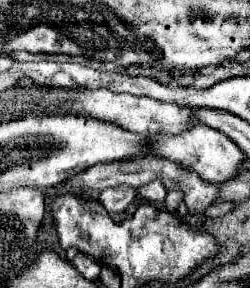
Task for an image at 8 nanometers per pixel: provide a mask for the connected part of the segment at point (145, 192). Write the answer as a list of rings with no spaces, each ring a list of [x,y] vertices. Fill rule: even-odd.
[[[154,180],[154,182],[138,188],[138,196],[146,198],[146,200],[150,200],[150,202],[164,202],[166,192],[168,192],[168,190],[164,188],[164,184],[162,184],[160,180]]]

